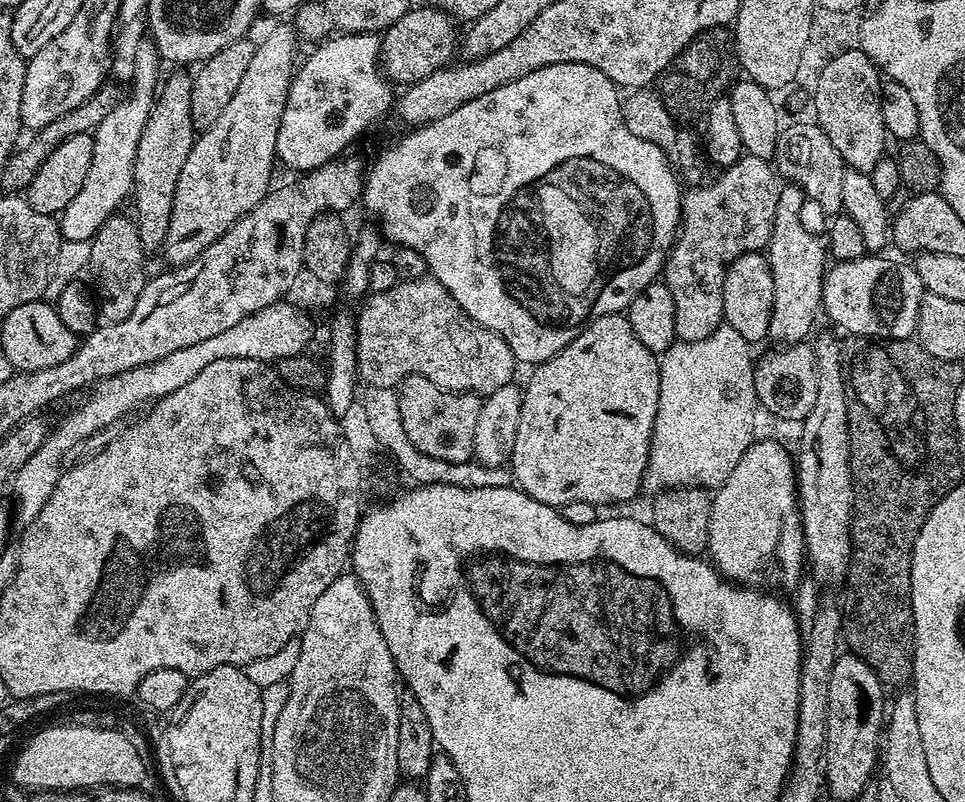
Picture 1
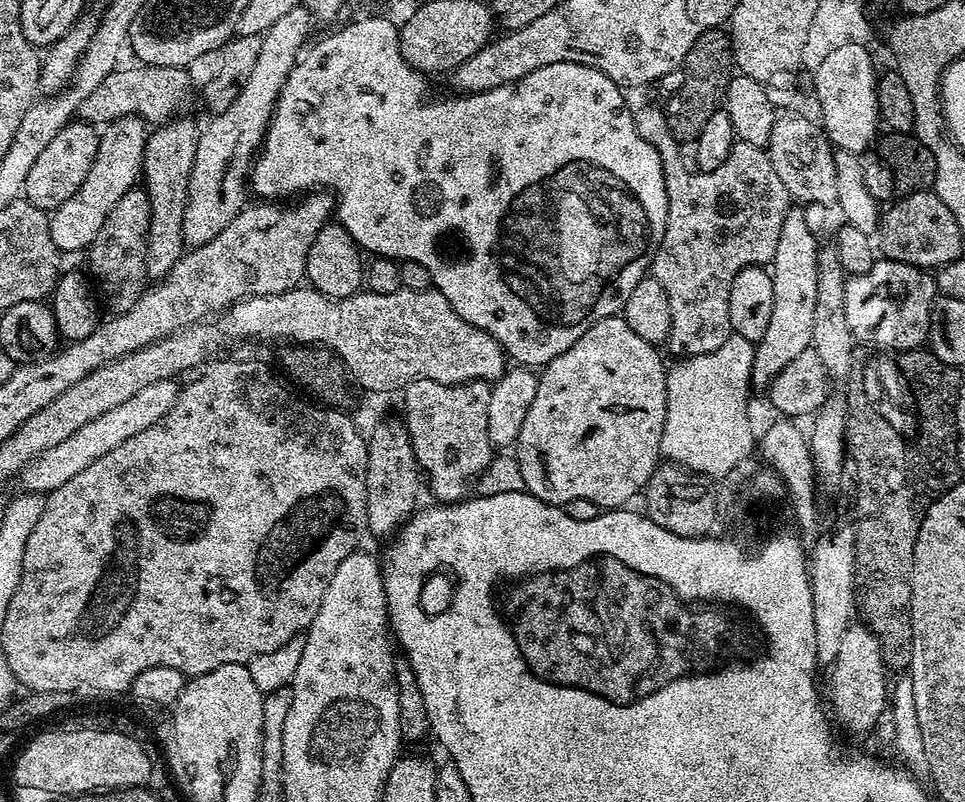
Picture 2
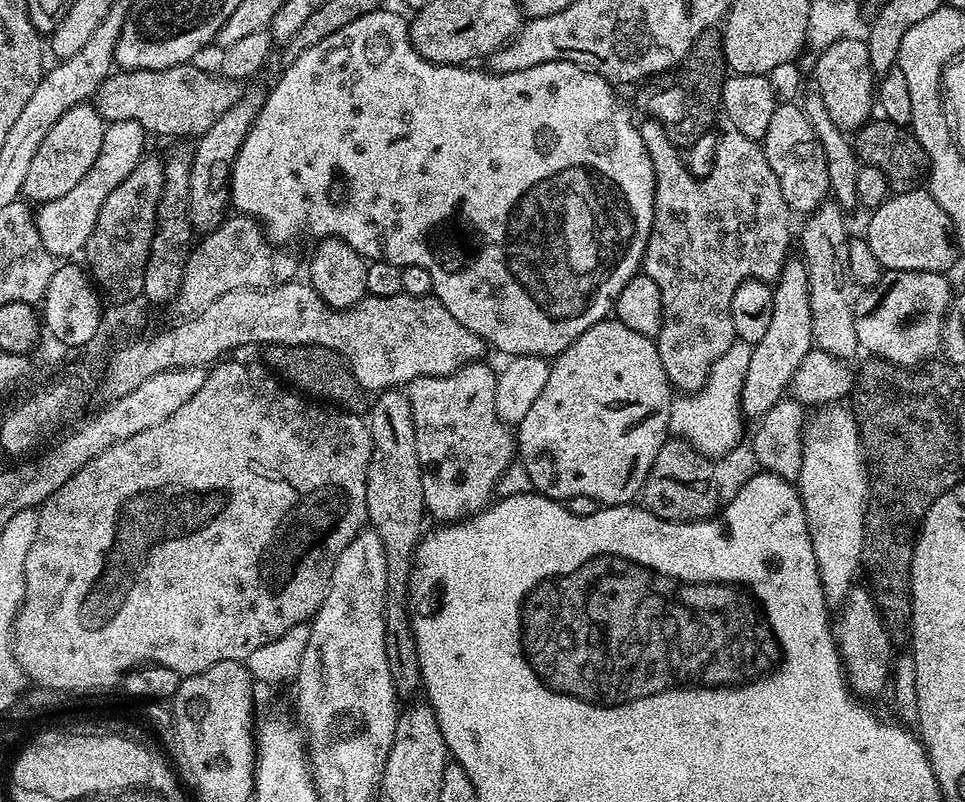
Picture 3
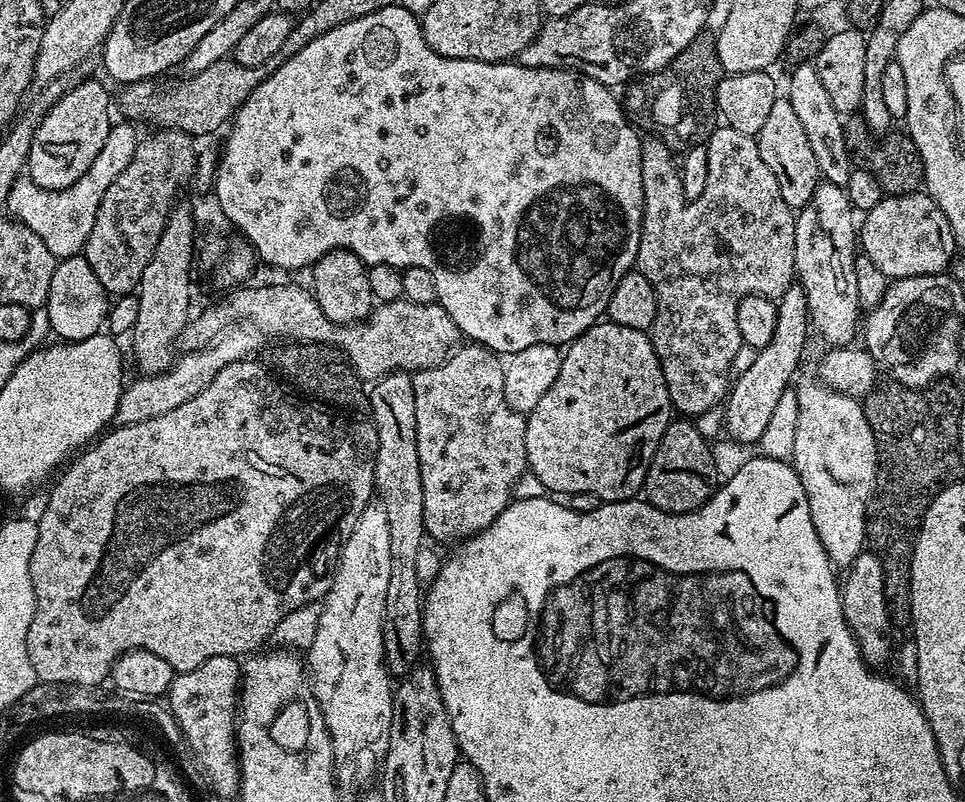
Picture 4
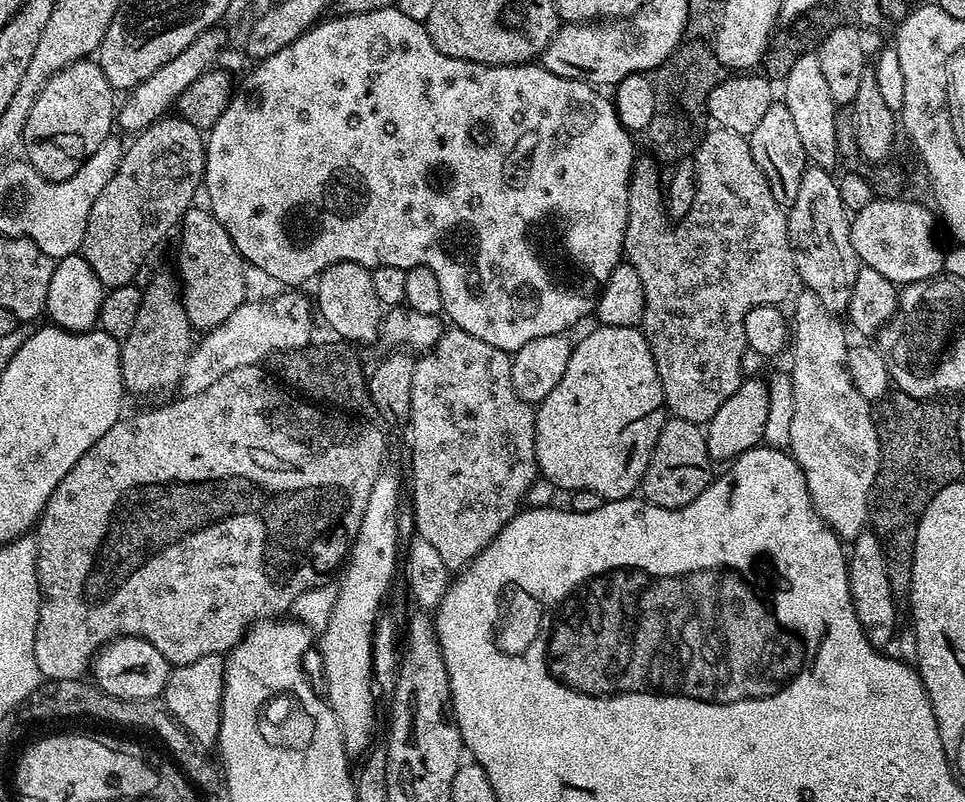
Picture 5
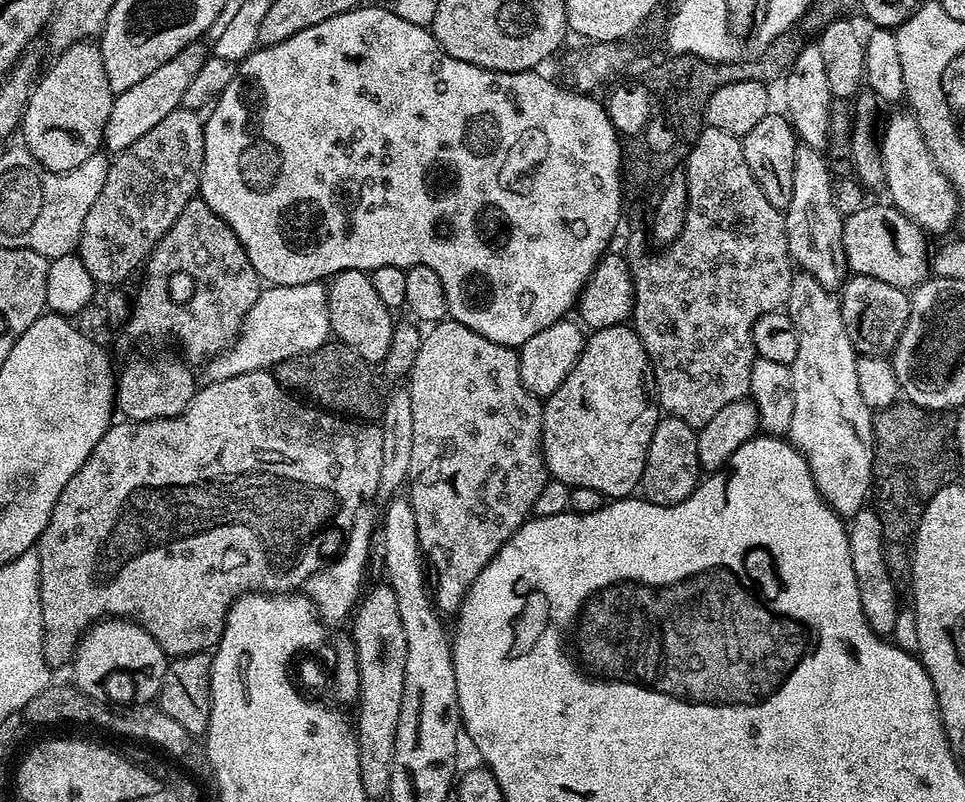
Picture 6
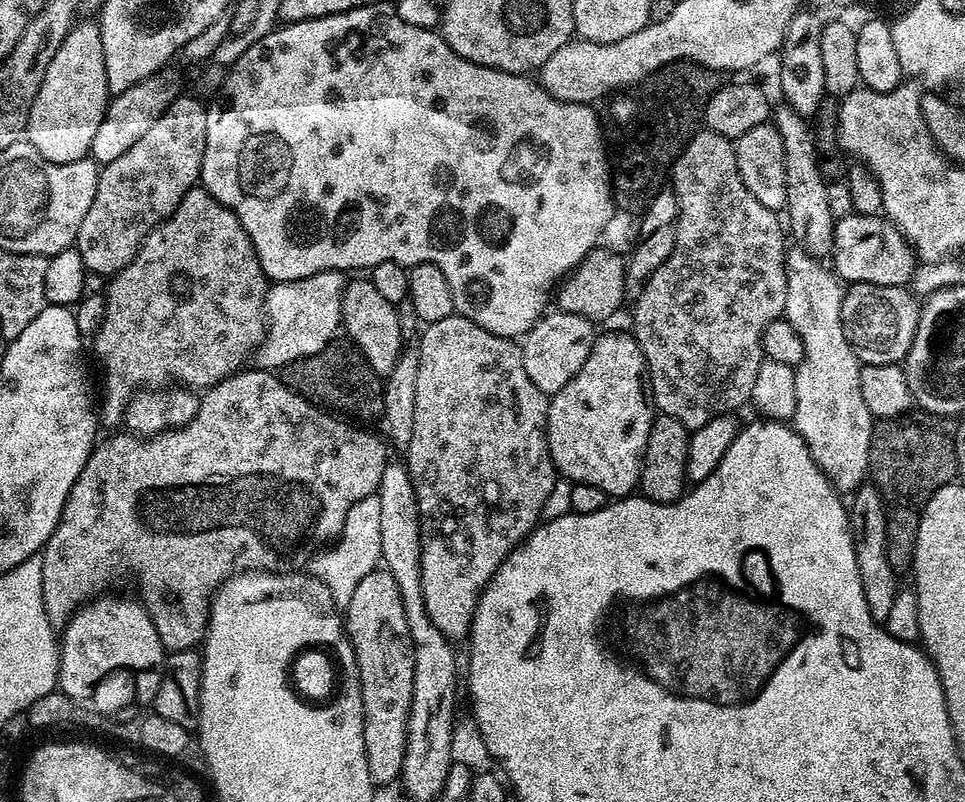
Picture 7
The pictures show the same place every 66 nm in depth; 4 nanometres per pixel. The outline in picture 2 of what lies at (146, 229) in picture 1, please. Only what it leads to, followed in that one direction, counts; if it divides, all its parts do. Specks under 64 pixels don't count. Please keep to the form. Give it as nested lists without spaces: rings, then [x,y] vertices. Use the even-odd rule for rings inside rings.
[[[185,114],[151,129],[148,141],[144,147],[144,166],[142,169],[142,187],[148,196],[150,204],[150,224],[148,226],[148,245],[146,246],[146,270],[153,281],[158,281],[167,274],[178,262],[178,258],[186,251],[184,235],[182,234],[182,218],[184,207],[188,201],[188,183],[190,182],[190,170],[194,166],[194,154],[200,141],[201,129]]]

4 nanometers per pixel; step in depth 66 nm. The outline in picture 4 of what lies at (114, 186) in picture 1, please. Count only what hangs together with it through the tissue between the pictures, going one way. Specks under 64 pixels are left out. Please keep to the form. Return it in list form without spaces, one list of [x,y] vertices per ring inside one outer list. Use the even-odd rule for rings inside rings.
[[[113,123],[110,134],[106,134],[106,146],[98,150],[98,158],[74,182],[74,186],[66,186],[66,190],[42,190],[34,181],[21,178],[14,182],[8,195],[7,215],[11,219],[25,224],[42,242],[46,242],[46,250],[57,258],[79,256],[86,246],[86,238],[90,238],[90,230],[94,230],[94,218],[98,218],[98,206],[106,195],[106,190],[118,179],[118,174],[130,166],[130,158],[134,158],[134,150],[138,143],[138,135],[131,123]]]

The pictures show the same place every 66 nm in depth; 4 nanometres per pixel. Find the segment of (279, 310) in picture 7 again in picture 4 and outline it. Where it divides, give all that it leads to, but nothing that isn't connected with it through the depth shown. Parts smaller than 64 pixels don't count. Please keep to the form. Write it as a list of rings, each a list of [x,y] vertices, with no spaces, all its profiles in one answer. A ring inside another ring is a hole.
[[[229,326],[219,332],[204,348],[198,349],[197,352],[184,352],[184,360],[177,359],[164,372],[141,375],[138,378],[140,380],[134,381],[133,384],[131,381],[120,396],[115,423],[121,425],[146,422],[150,418],[158,418],[158,414],[170,414],[170,410],[182,406],[182,402],[190,402],[190,398],[202,394],[202,390],[206,390],[206,386],[210,386],[210,382],[218,378],[218,370],[222,370],[222,366],[249,359],[255,353],[252,351],[261,347],[259,339],[261,340],[261,337],[251,327]]]

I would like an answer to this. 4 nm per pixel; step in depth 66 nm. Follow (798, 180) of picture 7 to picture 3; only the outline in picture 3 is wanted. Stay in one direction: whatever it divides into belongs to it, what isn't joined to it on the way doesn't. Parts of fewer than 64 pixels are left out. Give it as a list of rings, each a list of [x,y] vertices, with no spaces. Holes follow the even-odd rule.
[[[825,202],[807,217],[804,229],[798,232],[799,255],[804,261],[808,271],[808,285],[810,286],[810,318],[812,319],[812,343],[821,348],[826,354],[836,356],[840,360],[851,361],[852,355],[858,352],[860,343],[858,334],[854,330],[856,321],[856,302],[858,299],[858,286],[850,274],[850,250],[848,242],[848,224],[844,221],[845,213],[835,203]]]

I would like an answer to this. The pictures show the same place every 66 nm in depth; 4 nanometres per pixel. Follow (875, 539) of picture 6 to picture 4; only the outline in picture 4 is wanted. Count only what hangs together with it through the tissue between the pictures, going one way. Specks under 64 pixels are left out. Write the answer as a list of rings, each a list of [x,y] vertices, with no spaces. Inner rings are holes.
[[[865,550],[854,558],[843,577],[840,597],[844,603],[844,617],[860,647],[860,656],[870,666],[884,666],[894,652],[894,625],[888,614],[886,590],[884,589],[884,563],[875,551]]]

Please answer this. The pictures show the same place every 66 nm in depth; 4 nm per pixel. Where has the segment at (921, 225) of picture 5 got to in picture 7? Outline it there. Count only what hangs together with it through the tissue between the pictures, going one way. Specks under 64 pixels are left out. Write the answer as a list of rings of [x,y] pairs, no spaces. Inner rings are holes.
[[[853,214],[837,220],[830,264],[837,277],[849,285],[878,286],[907,285],[918,267],[916,254],[908,245],[907,238],[883,214],[879,216]]]

